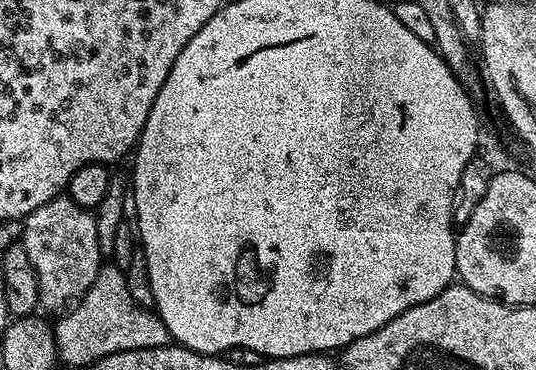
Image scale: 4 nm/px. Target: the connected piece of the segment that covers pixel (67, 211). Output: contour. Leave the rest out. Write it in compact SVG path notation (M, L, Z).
M63 193L52 201L40 205L32 214L27 215L22 224L22 241L28 253L28 261L32 261L32 269L36 273L36 281L40 289L39 304L50 311L65 312L81 301L84 293L92 289L92 281L96 281L98 271L104 266L104 256L98 244L96 233L95 212L76 205L69 195Z

